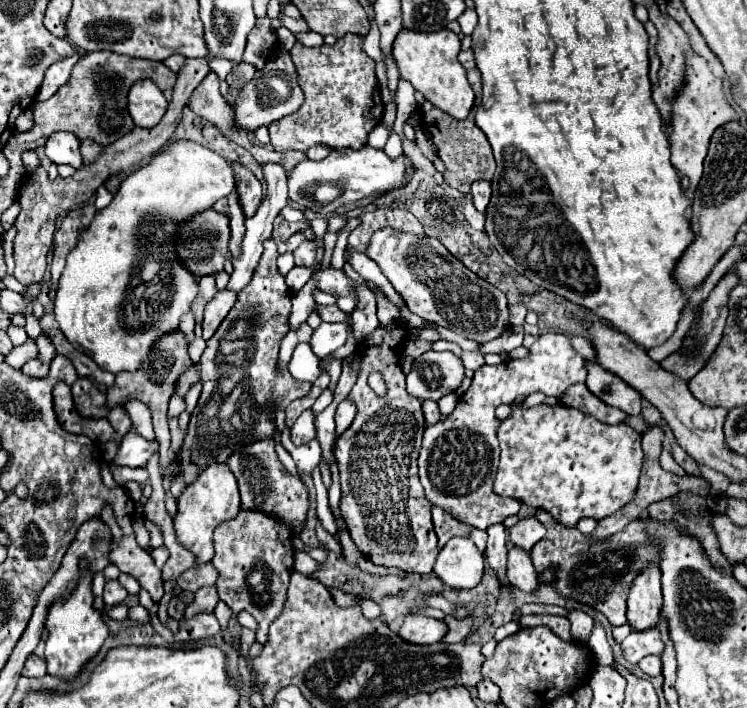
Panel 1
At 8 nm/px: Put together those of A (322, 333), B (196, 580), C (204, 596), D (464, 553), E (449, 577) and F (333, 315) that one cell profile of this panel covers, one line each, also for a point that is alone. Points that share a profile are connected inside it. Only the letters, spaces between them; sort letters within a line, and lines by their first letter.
A
B
C
D E
F

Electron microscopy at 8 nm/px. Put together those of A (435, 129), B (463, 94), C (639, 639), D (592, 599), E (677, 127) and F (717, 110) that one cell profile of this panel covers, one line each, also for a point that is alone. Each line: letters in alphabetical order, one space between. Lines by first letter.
A
B
C
D
E F

